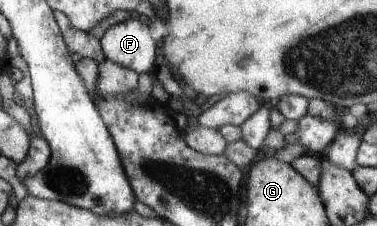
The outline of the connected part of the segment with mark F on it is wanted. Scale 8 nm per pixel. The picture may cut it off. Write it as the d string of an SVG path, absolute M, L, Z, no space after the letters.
M134 17L109 26L100 40L105 59L139 75L156 68L156 45L149 25Z

